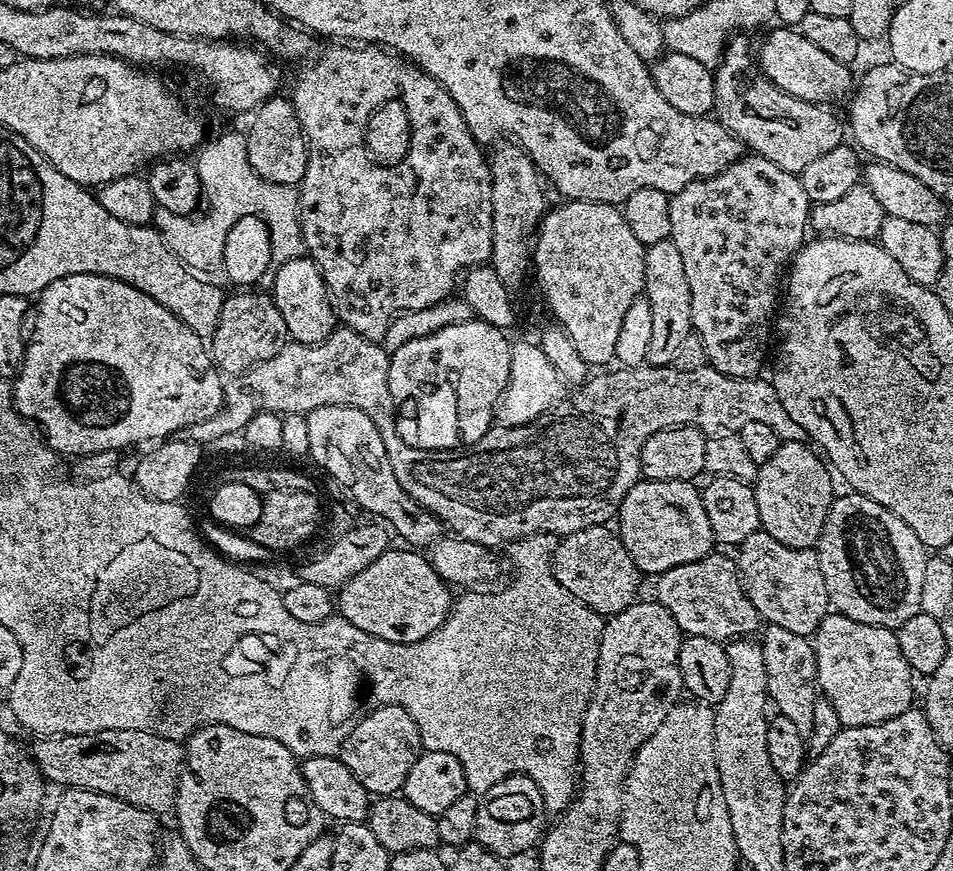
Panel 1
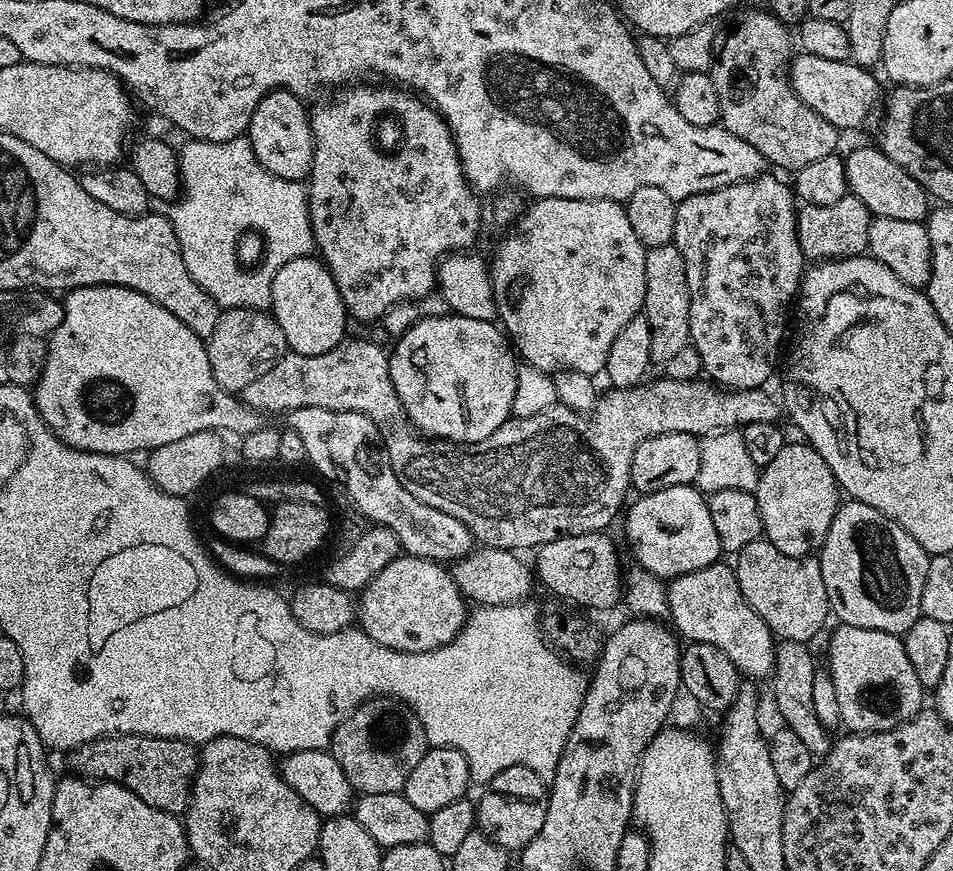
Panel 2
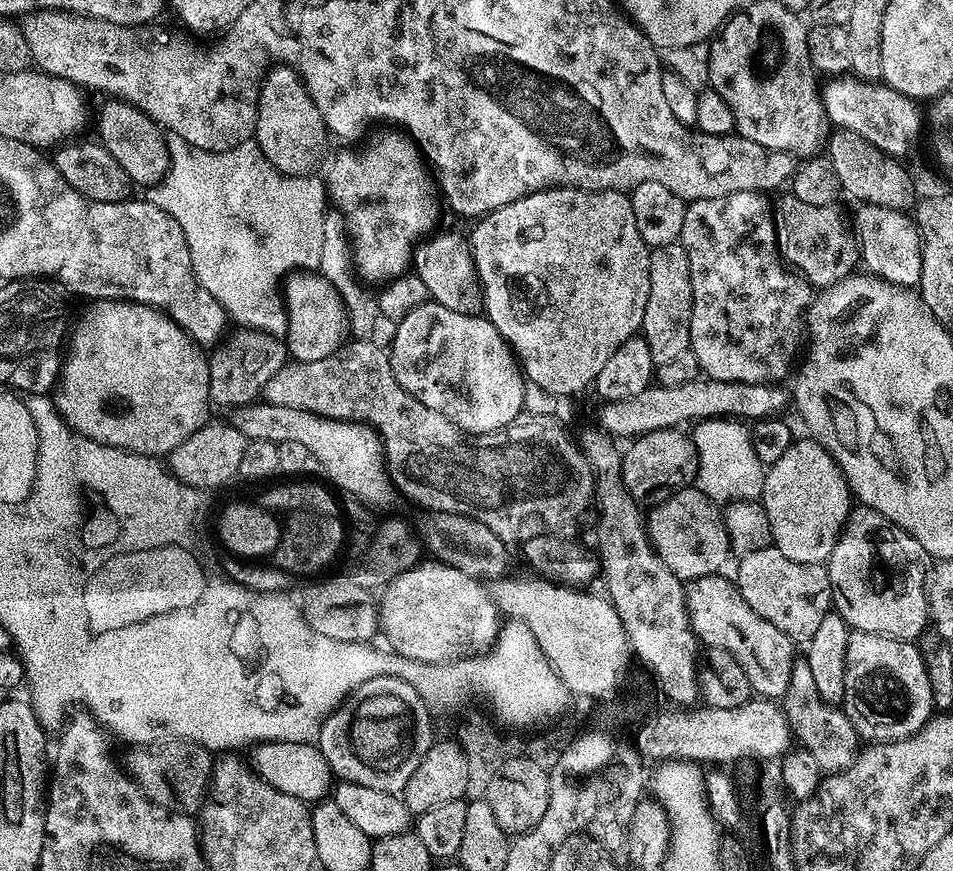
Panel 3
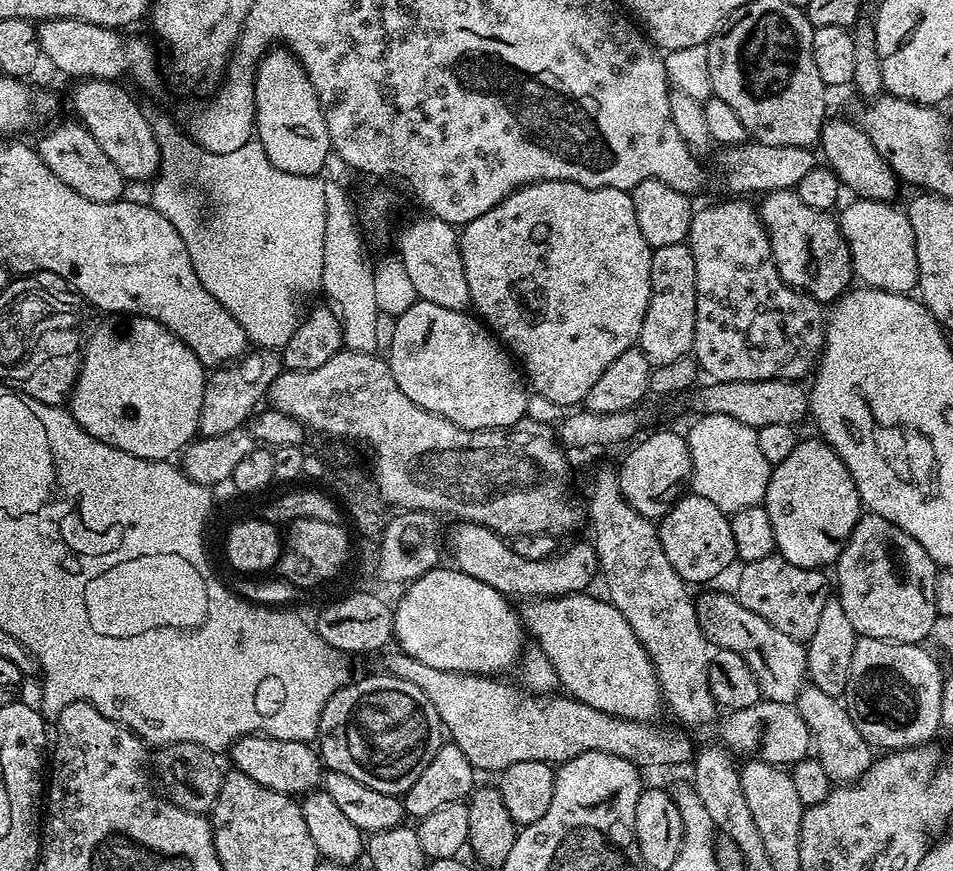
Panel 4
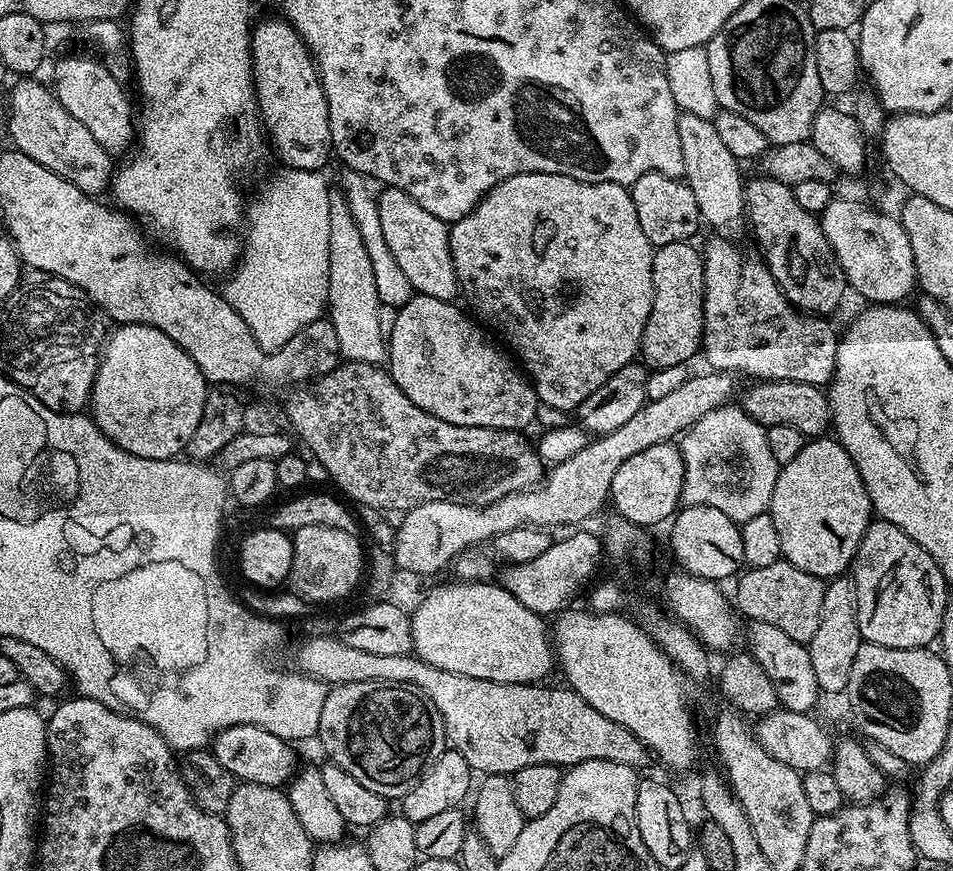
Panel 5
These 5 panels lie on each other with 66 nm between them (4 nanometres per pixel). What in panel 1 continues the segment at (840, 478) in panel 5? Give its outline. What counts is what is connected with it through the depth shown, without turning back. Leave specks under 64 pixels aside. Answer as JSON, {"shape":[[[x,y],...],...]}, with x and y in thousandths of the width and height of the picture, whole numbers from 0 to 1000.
{"shape":[[[837,505],[818,509],[812,522],[804,526],[804,530],[793,540],[791,559],[797,579],[795,595],[799,607],[814,615],[822,625],[831,625],[834,629],[853,628],[863,613],[867,590],[875,573],[872,545],[870,534],[847,509]]]}

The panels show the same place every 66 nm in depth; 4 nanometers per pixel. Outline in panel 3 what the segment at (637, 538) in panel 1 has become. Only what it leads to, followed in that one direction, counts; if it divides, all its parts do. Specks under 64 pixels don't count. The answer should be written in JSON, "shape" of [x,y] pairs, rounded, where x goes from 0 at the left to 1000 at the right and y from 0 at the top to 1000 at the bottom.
{"shape":[[[729,558],[716,560],[697,571],[678,592],[680,622],[690,642],[717,668],[750,661],[766,639],[764,614],[752,580]]]}

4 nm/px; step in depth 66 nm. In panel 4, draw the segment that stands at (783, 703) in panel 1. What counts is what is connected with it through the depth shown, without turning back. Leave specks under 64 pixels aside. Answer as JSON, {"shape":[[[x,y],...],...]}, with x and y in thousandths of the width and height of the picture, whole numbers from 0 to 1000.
{"shape":[[[848,783],[841,789],[833,812],[842,829],[846,829],[846,838],[850,838],[855,871],[863,875],[863,884],[867,884],[870,897],[878,901],[888,900],[903,894],[910,887],[917,871],[916,860],[900,834],[896,834],[894,819],[878,800],[863,797],[858,788]]]}

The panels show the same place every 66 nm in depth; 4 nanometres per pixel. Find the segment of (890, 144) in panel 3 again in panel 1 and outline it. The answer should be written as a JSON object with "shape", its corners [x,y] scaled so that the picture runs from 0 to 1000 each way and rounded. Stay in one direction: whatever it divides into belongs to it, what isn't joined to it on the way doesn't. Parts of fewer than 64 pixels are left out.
{"shape":[[[814,30],[814,33],[799,48],[795,77],[804,91],[815,101],[851,119],[865,122],[870,118],[868,115],[885,116],[896,101],[896,87],[894,92],[893,83],[895,79],[871,67],[871,62],[854,53],[850,44],[846,44],[831,30]]]}

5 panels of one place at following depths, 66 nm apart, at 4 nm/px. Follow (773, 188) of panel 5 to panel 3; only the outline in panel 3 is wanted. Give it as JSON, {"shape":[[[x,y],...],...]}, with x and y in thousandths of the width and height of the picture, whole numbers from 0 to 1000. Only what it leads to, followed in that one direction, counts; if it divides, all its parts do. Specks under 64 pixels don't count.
{"shape":[[[824,225],[818,239],[816,234],[815,274],[826,302],[856,333],[895,316],[903,302],[902,277],[891,249],[889,253],[877,237],[846,237],[835,225]]]}

